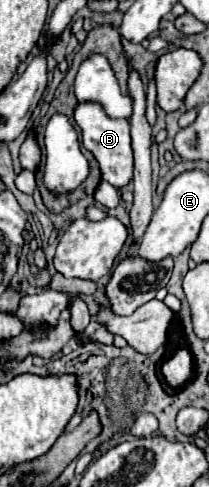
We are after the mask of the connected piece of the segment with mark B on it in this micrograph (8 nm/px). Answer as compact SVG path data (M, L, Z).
M80 102L74 108L74 120L82 130L82 144L90 150L102 170L102 178L114 188L124 188L132 180L132 148L130 148L130 122L122 118L106 116L106 110L98 102Z

